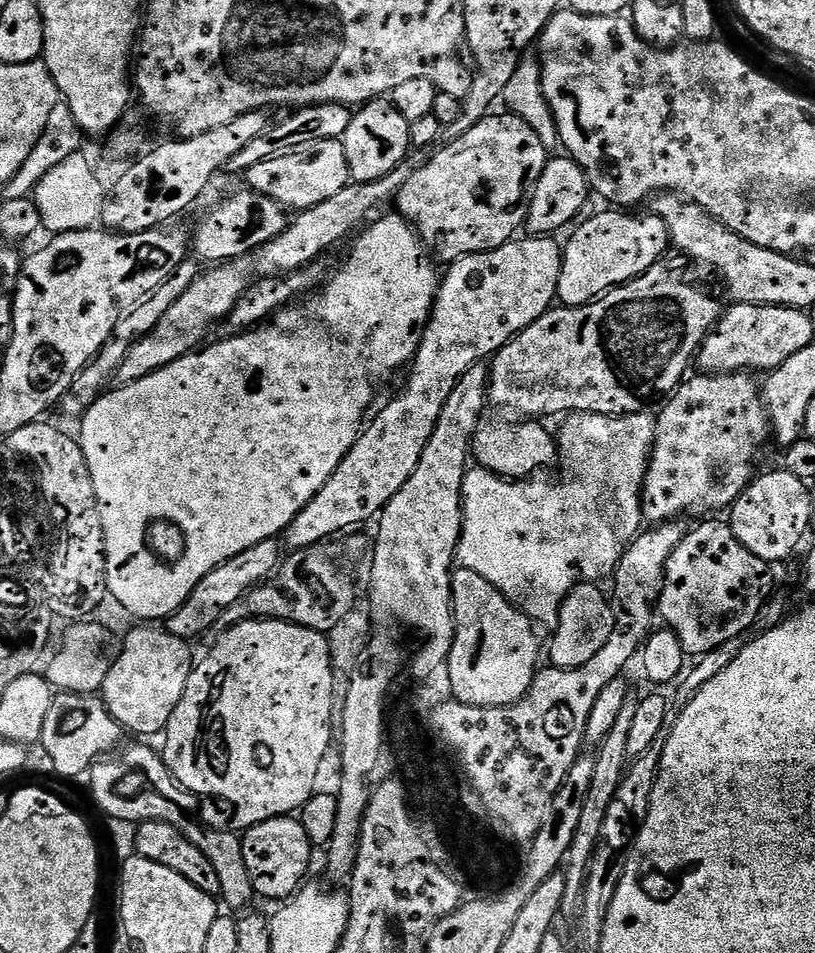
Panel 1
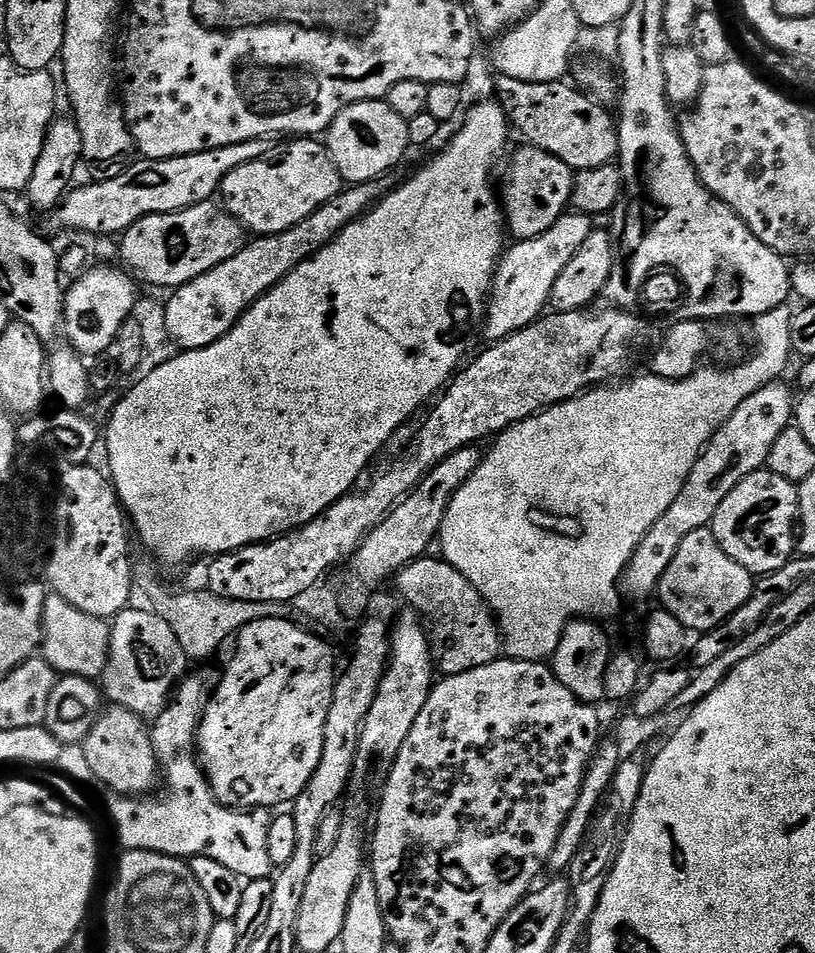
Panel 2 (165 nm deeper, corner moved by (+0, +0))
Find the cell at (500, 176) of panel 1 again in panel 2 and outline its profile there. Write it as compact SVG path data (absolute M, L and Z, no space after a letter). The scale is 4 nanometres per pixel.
M523 146L511 153L507 161L508 173L504 176L502 188L502 211L506 232L513 241L529 240L546 234L558 218L569 211L572 198L574 172L566 162L560 161L546 150Z

